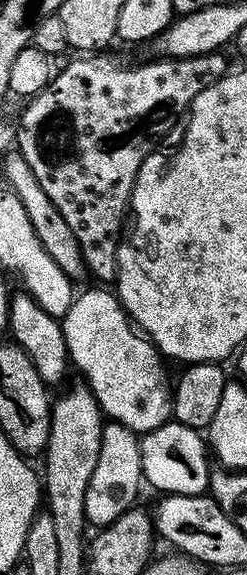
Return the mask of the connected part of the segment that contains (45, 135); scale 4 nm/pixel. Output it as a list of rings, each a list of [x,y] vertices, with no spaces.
[[[92,53],[70,60],[61,71],[59,68],[53,74],[46,89],[25,102],[28,104],[20,115],[16,143],[20,146],[17,147],[18,154],[24,158],[26,165],[30,165],[30,169],[34,169],[38,185],[46,189],[46,197],[54,201],[54,209],[62,213],[66,225],[70,225],[70,233],[78,237],[78,245],[90,275],[101,279],[101,284],[108,285],[116,278],[122,228],[130,211],[138,169],[146,157],[153,154],[155,147],[152,146],[156,139],[171,133],[176,118],[187,112],[202,89],[228,74],[230,64],[223,59],[223,54],[215,53],[187,59],[152,57],[149,63],[120,67],[114,56],[104,54],[108,53]]]

